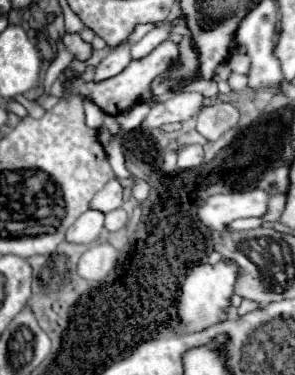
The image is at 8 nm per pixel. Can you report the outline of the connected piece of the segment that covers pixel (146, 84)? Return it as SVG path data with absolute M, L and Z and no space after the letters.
M165 40L161 42L149 56L141 58L141 60L131 60L131 64L117 76L105 80L105 82L99 82L99 84L93 84L93 82L83 82L81 78L75 78L71 72L67 74L71 78L69 82L69 88L67 88L67 94L81 94L85 98L91 98L103 112L107 114L121 114L129 108L133 108L135 104L139 102L151 102L151 82L159 76L159 74L165 74L167 70L171 70L171 66L175 66L175 58L179 58L179 46L171 40Z

